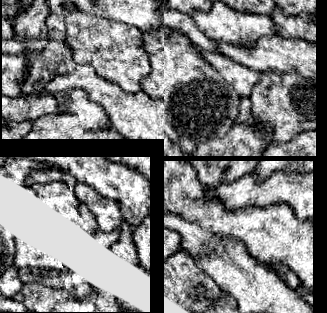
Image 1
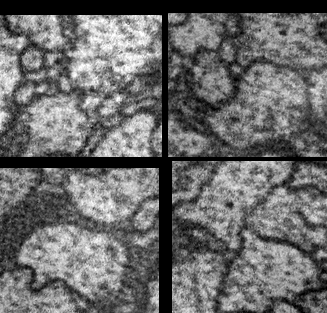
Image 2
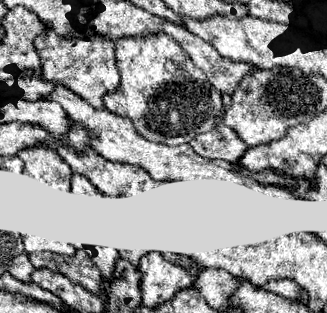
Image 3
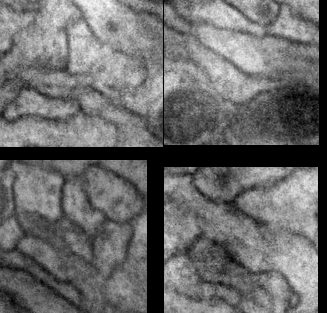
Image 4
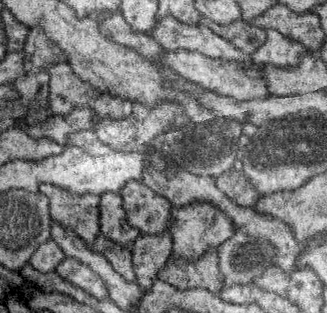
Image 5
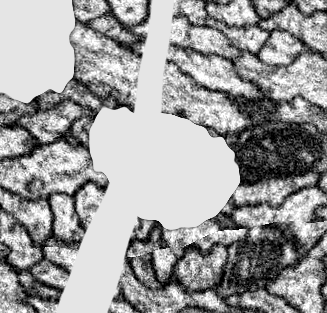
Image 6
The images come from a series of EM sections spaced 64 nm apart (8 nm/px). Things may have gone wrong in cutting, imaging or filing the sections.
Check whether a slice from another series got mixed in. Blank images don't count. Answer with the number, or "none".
2

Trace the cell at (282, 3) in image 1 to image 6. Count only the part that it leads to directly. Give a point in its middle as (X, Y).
(316, 32)

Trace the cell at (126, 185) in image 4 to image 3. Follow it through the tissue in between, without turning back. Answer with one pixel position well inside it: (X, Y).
(129, 184)

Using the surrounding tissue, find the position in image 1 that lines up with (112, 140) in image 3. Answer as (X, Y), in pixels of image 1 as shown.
(139, 115)

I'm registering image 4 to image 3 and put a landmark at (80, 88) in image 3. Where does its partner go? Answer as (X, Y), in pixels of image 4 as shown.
(102, 87)

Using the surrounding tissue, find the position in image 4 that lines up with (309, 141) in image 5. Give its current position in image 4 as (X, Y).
(286, 121)

